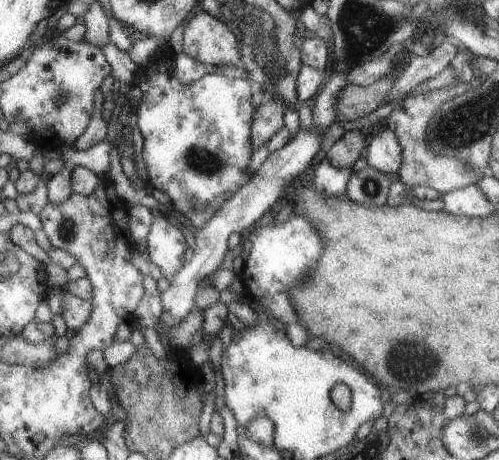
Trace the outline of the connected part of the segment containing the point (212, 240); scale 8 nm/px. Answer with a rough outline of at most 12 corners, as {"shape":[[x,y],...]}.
{"shape":[[299,130],[202,230],[160,295],[160,328],[192,312],[230,235],[252,229],[319,150]]}

